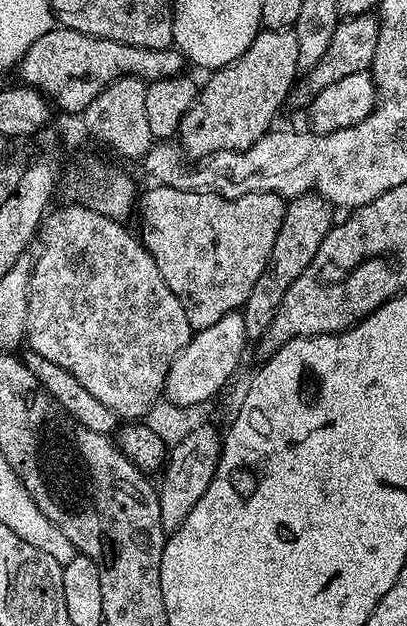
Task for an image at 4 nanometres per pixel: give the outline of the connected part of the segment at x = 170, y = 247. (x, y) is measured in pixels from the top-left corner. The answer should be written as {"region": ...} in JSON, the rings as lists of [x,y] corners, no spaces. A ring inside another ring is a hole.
{"region":[[[150,186],[146,193],[141,193],[136,204],[137,215],[142,215],[142,245],[150,250],[150,257],[160,270],[160,278],[180,298],[184,314],[194,332],[204,330],[220,322],[224,314],[236,312],[245,304],[256,278],[264,274],[272,246],[276,246],[276,234],[280,234],[280,222],[284,222],[287,201],[271,192],[244,194],[235,200],[218,196],[215,192],[194,192],[180,190],[172,186]]]}

